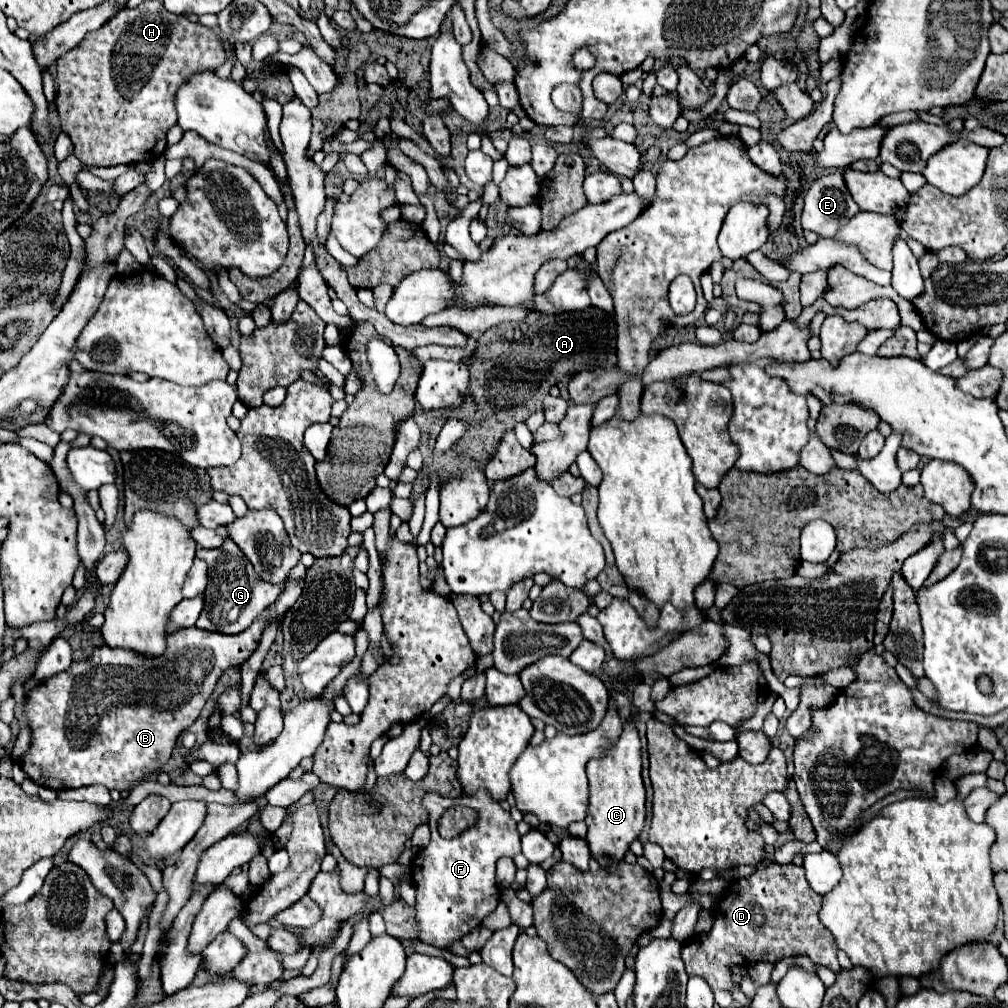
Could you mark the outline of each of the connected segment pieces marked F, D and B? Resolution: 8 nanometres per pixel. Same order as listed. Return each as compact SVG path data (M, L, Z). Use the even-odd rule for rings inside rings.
M485 790L473 796L443 798L427 794L423 806L429 810L431 842L411 860L411 878L417 888L417 922L419 940L435 948L447 948L455 938L463 938L499 904L499 888L495 882L495 862L501 856L517 856L521 852L517 824ZM455 804L467 804L479 812L479 822L453 840L443 840L437 832L441 814Z
M763 864L757 868L757 872L749 878L741 878L729 884L725 890L719 910L715 914L713 928L707 934L701 934L697 938L697 946L689 946L689 942L683 944L681 958L685 962L685 970L689 976L701 976L705 982L715 990L733 990L735 984L731 982L731 966L747 966L755 964L759 960L765 962L779 962L787 956L803 954L809 956L815 964L829 968L831 972L839 974L841 966L837 962L837 950L835 950L835 940L831 932L819 922L819 910L821 910L821 894L815 892L815 902L813 902L813 890L807 884L805 870L795 866L795 864Z
M305 578L285 580L279 602L275 602L271 610L263 610L263 618L239 634L229 636L199 630L195 626L181 628L167 636L167 650L157 658L145 658L131 650L99 646L87 660L73 662L69 670L41 682L25 700L25 712L31 726L31 748L23 756L21 766L27 776L39 786L57 792L91 784L103 784L109 790L123 792L131 790L149 774L159 772L171 758L177 736L199 718L199 712L203 710L221 674L231 666L241 666L257 650L263 630L279 616L285 616L285 612L299 600L303 586Z

